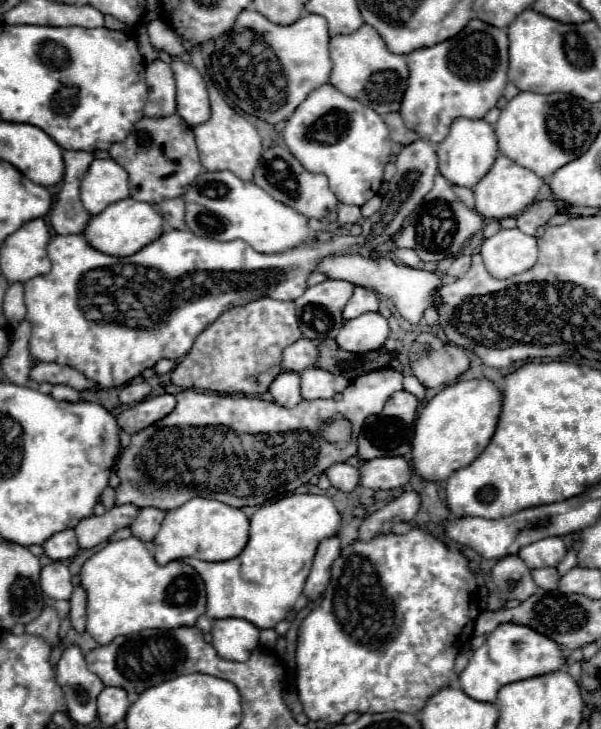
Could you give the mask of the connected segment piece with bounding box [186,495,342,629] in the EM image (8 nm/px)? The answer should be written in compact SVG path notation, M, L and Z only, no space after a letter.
M290 495L260 507L250 517L250 541L238 557L222 563L186 559L204 579L208 595L206 615L210 619L240 617L258 629L274 629L300 597L318 543L334 537L340 525L340 513L326 495Z

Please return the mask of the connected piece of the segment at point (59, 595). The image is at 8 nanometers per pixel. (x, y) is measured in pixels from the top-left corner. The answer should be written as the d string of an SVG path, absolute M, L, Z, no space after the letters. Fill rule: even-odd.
M62 561L50 563L42 569L40 573L40 585L42 591L50 597L50 599L70 599L74 587L70 583L70 571Z

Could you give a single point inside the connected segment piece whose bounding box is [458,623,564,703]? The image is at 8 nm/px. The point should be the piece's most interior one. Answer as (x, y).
(512, 652)

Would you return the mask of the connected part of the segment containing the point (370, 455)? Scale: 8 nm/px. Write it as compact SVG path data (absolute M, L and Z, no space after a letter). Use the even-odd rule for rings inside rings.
M408 391L392 393L392 397L386 401L382 413L370 415L362 427L362 433L358 435L358 453L356 457L360 461L370 461L376 457L394 457L394 455L408 455L412 449L412 437L414 437L414 421L416 421L418 401Z

